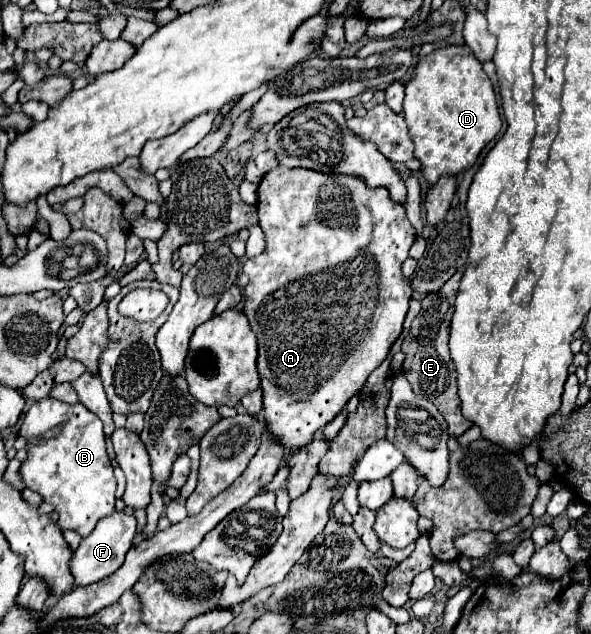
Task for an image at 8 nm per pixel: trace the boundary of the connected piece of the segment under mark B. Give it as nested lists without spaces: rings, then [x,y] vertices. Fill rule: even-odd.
[[[54,397],[34,403],[20,425],[20,435],[26,439],[26,459],[20,465],[20,479],[24,485],[42,495],[44,503],[54,505],[58,513],[58,527],[62,531],[76,531],[86,537],[98,519],[114,511],[116,479],[112,463],[104,447],[104,431],[100,419],[92,415],[82,403],[68,405]],[[64,423],[64,429],[54,439],[44,439],[44,433]]]

